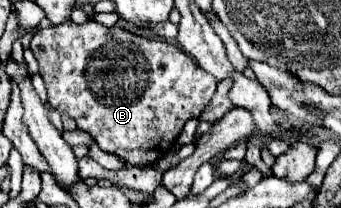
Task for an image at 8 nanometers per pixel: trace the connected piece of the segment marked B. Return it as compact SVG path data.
M93 20L87 24L67 22L49 26L33 36L31 50L39 62L39 74L47 86L49 104L69 114L77 122L77 128L95 138L101 150L133 166L147 166L163 158L175 144L185 122L197 118L205 110L217 88L215 76L203 72L203 68L177 46L127 32L119 26L107 28Z

